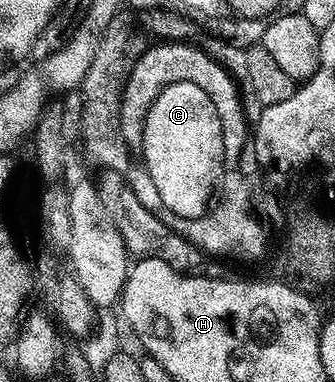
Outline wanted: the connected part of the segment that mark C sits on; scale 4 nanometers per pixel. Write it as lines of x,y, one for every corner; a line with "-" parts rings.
196,83
165,86
146,116
140,153
146,156
150,181
166,211
181,217
198,217
207,213
224,173
222,124
212,99
208,99

